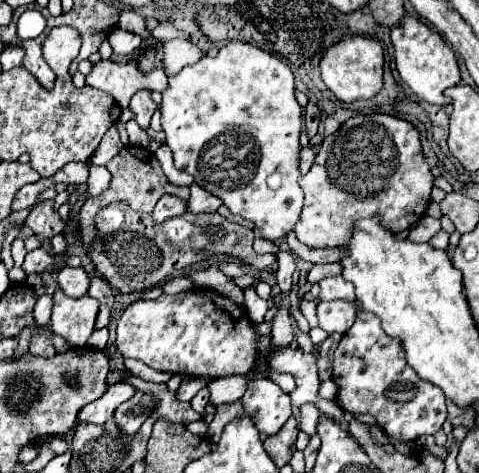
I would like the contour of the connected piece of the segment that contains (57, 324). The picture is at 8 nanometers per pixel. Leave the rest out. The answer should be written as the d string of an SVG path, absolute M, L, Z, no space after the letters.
M56 289L52 299L54 299L50 321L52 331L68 339L72 347L84 347L84 343L94 331L98 301L88 295L78 299L68 297L62 289Z

